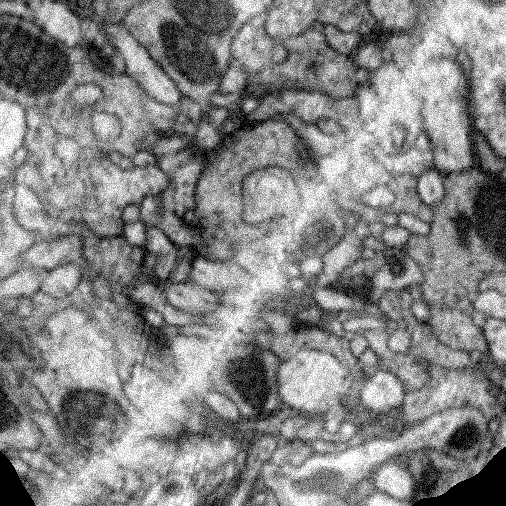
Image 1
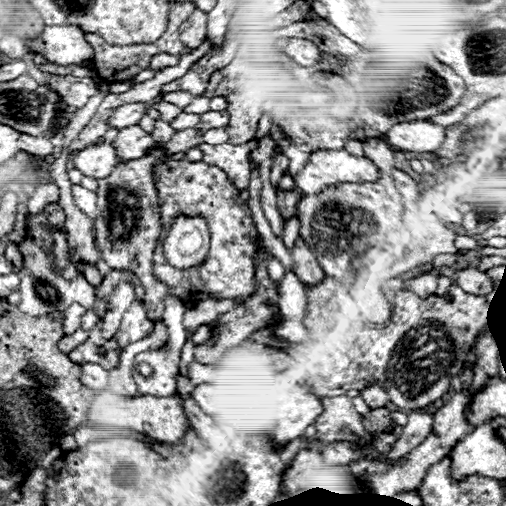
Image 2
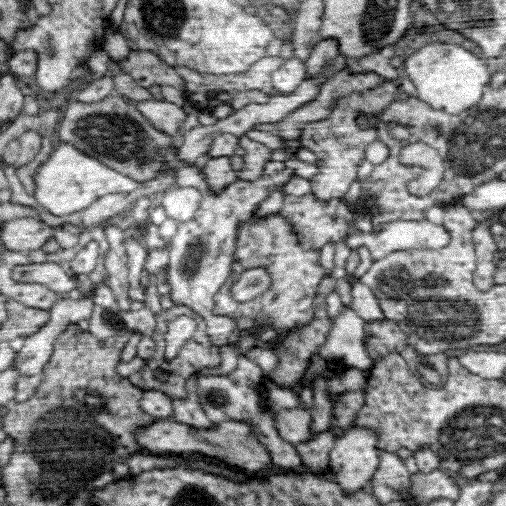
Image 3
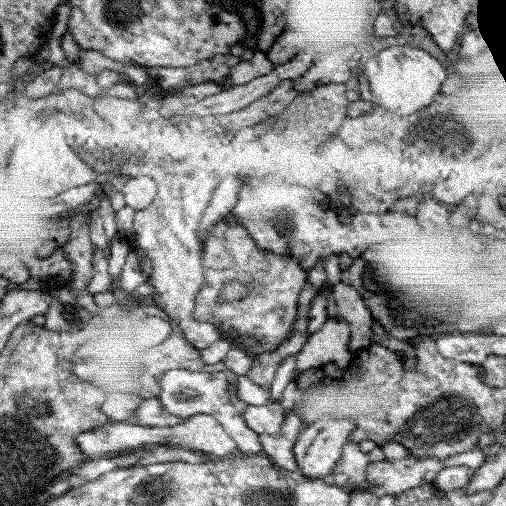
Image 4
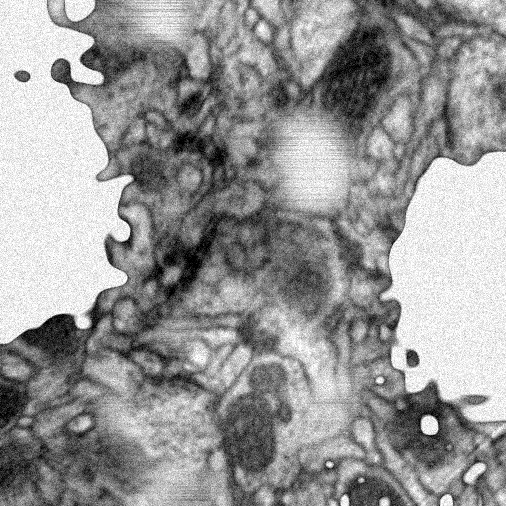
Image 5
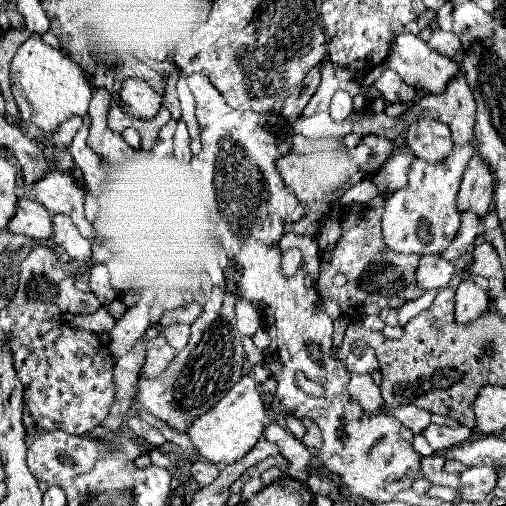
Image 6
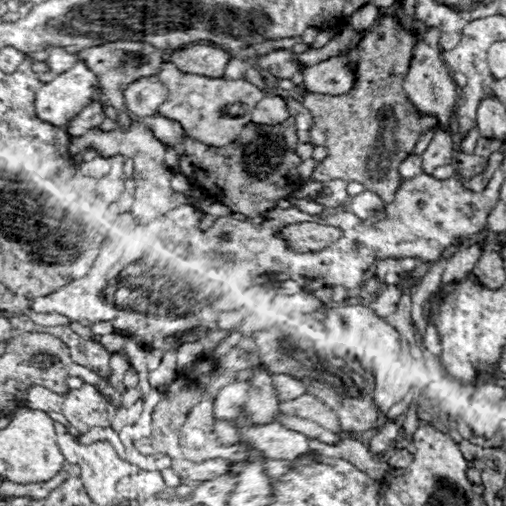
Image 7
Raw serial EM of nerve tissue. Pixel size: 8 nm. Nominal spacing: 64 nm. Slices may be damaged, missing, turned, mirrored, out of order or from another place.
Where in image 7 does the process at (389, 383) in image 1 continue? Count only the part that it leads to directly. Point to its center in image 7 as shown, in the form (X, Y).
(385, 302)

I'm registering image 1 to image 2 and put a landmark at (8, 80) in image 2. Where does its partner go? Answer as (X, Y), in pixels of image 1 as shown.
(229, 400)

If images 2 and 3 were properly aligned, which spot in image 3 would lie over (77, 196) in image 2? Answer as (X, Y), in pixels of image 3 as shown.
(155, 242)

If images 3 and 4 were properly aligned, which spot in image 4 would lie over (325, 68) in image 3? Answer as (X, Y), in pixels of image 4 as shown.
(286, 67)

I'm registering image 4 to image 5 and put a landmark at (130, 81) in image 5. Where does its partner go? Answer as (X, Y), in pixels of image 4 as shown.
(38, 379)

